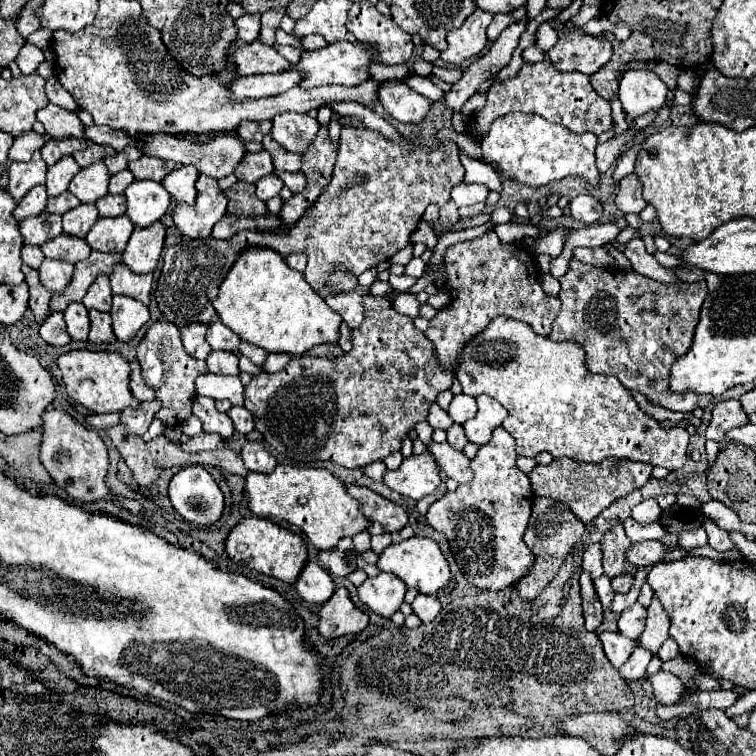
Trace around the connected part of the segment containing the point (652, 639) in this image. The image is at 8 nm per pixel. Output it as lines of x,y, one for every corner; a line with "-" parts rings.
655,598
653,604
647,608
647,626
643,634
639,636
639,646
649,650
653,656
657,656
661,644
669,638
669,618
661,606
661,602

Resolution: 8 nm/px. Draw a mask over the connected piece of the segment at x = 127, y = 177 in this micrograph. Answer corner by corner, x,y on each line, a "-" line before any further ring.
123,170
119,174
113,174
109,180
109,194
123,194
125,188
135,180
135,176
129,170

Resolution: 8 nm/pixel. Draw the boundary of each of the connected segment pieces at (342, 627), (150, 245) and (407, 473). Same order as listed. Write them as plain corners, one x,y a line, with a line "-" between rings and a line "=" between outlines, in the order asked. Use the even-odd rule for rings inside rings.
337,588
335,594
319,606
319,634
323,638
339,638
345,634
361,632
369,618
349,598
347,588
=
155,222
147,228
133,230
129,244
123,252
123,262
135,274
149,274
157,268
159,256
163,254
163,240
165,240
165,226
=
423,452
419,456
405,458
397,470
385,472
383,482
395,492
419,500
439,488
439,466
431,452

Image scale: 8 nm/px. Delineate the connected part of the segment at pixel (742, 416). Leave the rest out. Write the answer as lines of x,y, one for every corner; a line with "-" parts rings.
725,400
715,404
713,408
713,416
711,422
707,426
707,438
715,440
715,442
723,442
725,434
733,428
745,426
749,422
745,410
741,408
739,400

